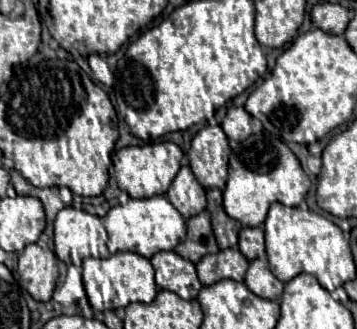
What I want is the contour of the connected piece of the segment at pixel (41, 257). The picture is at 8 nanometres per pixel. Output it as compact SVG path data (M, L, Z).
M38 243L28 245L18 257L18 277L36 301L50 301L58 279L56 255Z

